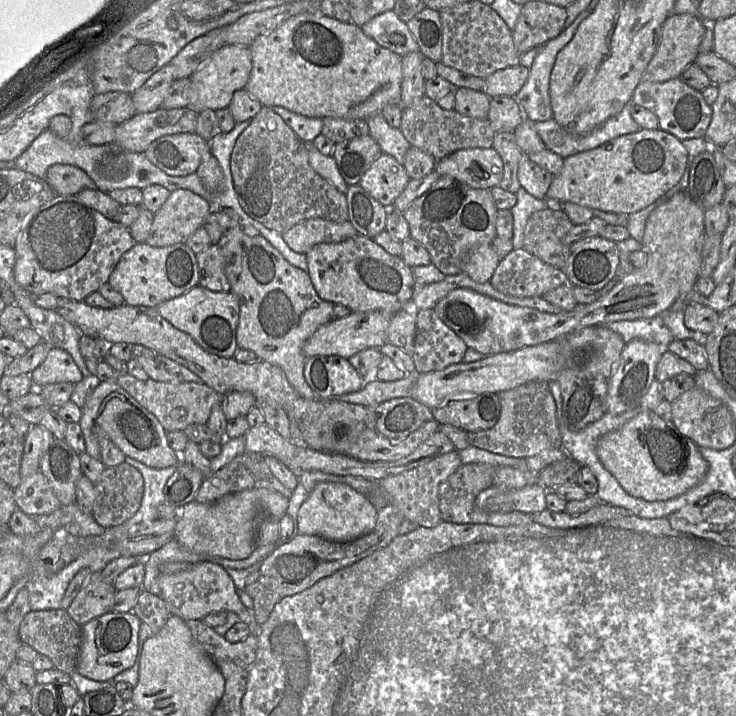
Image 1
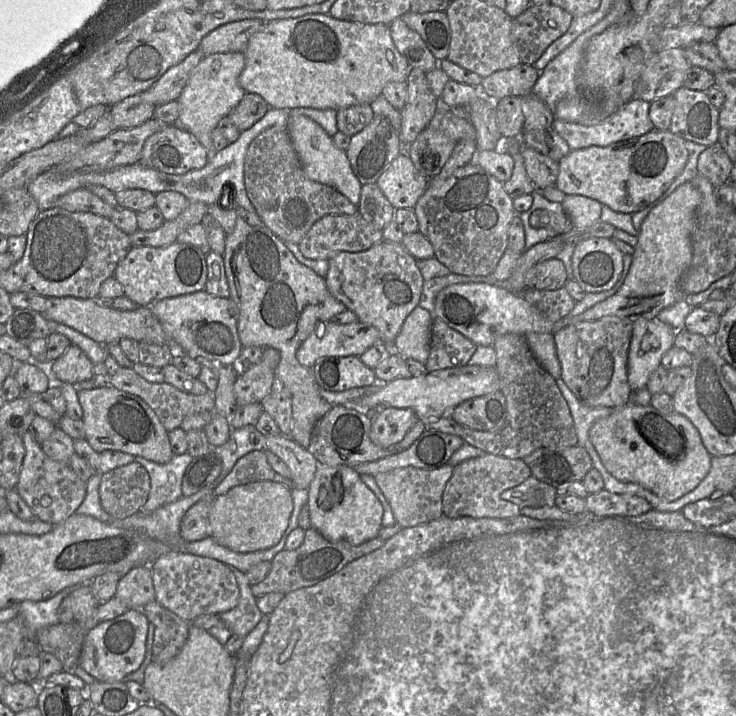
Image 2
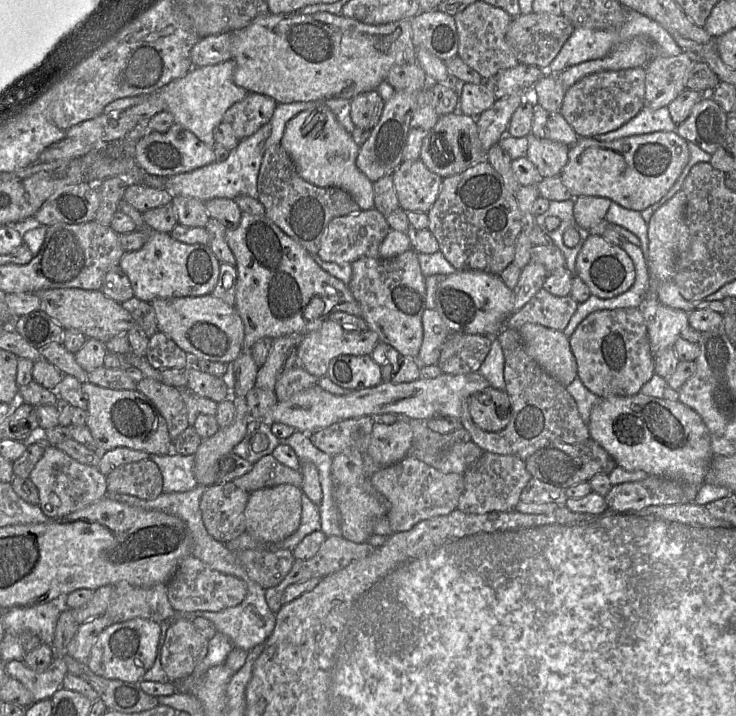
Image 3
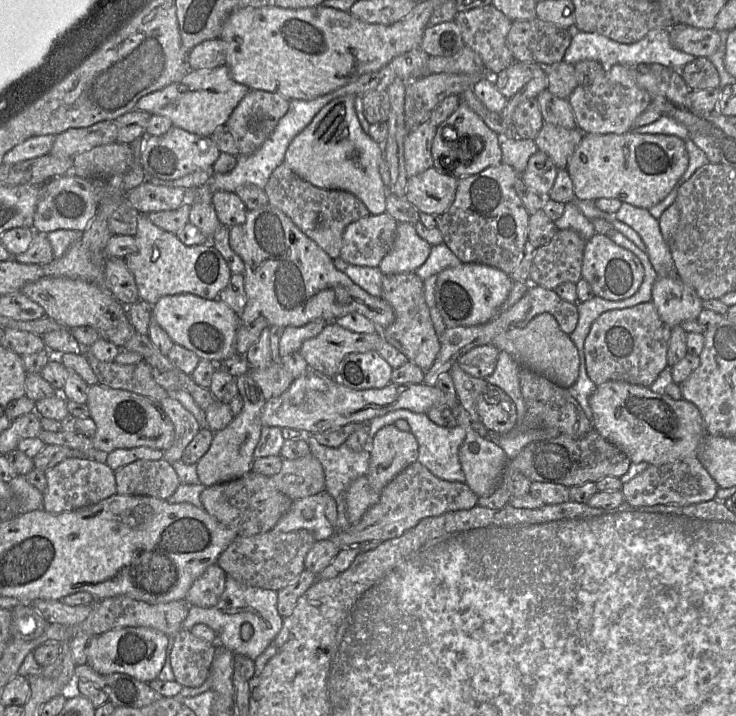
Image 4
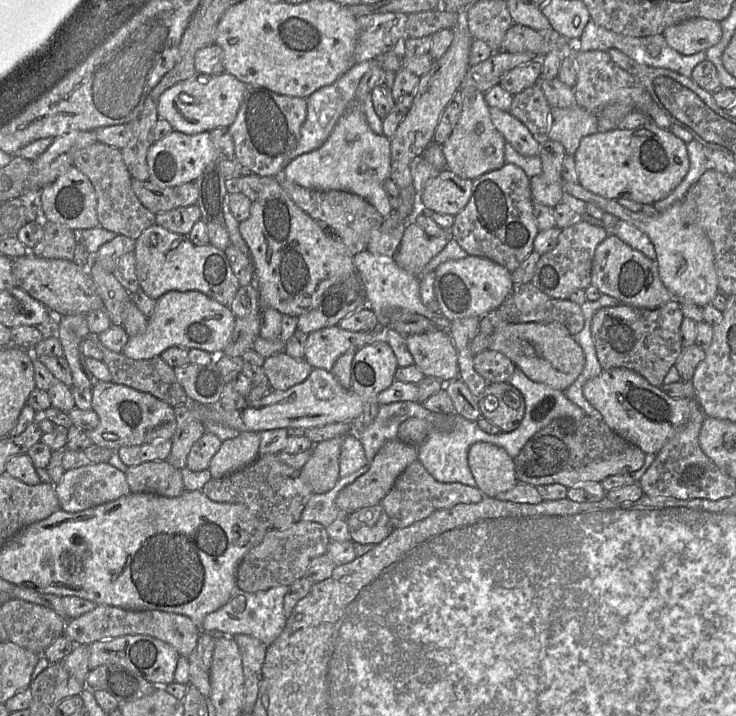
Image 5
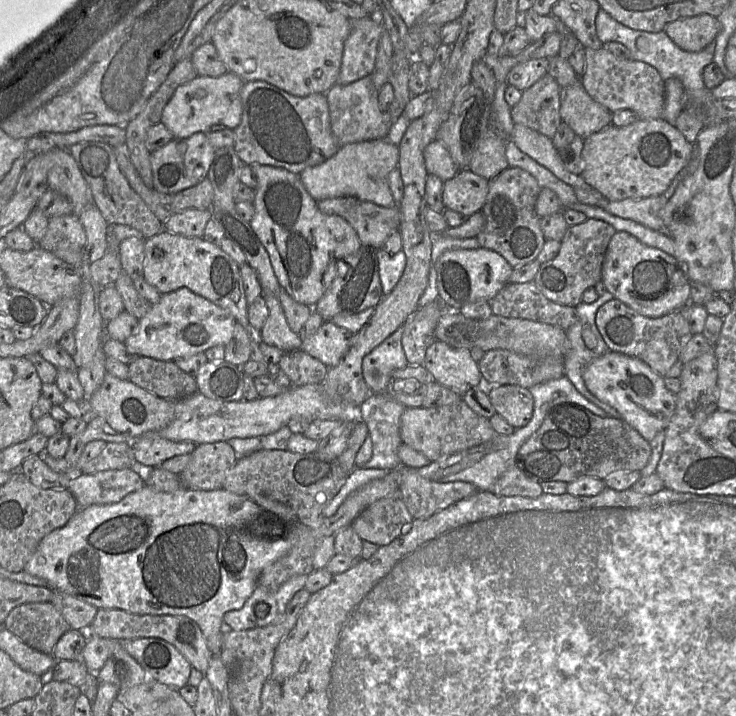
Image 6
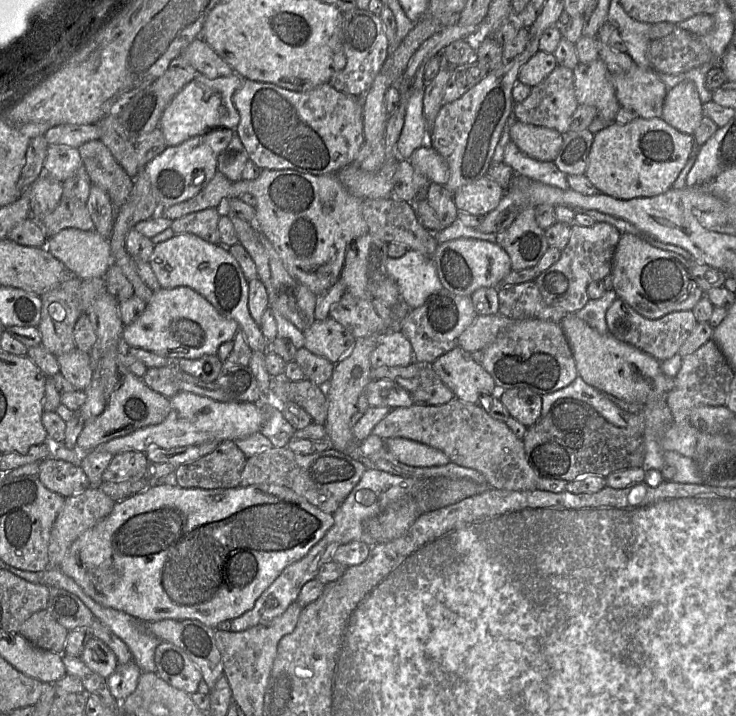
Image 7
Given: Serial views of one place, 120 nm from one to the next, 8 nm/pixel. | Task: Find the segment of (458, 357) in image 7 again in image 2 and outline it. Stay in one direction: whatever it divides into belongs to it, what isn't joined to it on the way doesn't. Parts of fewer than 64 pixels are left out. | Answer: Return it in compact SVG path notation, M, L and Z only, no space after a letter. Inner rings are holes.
M382 241L361 252L341 252L328 260L329 269L325 283L333 297L353 311L358 320L375 327L381 341L392 347L407 316L418 306L424 279L417 267L417 260L401 243Z

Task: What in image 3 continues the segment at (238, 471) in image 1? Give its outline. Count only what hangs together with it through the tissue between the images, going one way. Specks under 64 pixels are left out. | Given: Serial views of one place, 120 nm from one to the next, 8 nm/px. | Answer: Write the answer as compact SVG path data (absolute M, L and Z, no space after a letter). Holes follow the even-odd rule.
M268 454L258 459L252 469L237 477L233 483L249 492L280 484L301 486L303 476L298 468L291 468L280 463L273 455Z

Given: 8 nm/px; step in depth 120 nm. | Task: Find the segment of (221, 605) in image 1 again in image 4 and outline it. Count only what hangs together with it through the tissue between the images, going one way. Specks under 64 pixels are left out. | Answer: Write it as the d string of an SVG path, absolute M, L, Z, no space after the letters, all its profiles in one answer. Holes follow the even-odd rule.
M217 564L206 568L190 586L185 602L190 606L212 607L220 599L227 573Z

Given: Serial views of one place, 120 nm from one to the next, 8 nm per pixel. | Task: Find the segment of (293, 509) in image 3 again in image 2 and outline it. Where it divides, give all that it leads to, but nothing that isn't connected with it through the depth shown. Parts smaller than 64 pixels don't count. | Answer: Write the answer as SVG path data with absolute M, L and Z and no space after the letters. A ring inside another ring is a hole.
M257 481L235 486L215 496L209 514L210 537L237 552L252 552L277 544L294 509L291 491L279 482Z

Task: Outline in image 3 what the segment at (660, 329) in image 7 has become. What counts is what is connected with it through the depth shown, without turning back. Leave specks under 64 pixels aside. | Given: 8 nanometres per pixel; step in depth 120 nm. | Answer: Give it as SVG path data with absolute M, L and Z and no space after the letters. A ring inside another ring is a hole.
M638 307L591 313L569 337L569 344L577 362L577 377L590 392L602 399L636 395L655 374L655 356Z

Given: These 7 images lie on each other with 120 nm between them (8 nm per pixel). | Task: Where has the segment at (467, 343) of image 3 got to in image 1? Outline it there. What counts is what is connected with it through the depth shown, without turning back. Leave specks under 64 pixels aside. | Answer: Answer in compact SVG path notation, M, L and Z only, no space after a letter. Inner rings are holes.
M423 309L416 312L416 333L414 350L411 355L416 372L425 374L441 371L446 367L463 361L468 349L465 342L437 316L434 309Z

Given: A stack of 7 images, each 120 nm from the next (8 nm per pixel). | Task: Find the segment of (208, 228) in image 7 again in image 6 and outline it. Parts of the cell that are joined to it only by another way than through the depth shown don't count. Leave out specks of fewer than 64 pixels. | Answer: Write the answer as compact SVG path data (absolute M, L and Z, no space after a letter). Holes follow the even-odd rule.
M209 208L188 209L170 216L163 222L163 228L170 233L202 238L205 226L210 219Z

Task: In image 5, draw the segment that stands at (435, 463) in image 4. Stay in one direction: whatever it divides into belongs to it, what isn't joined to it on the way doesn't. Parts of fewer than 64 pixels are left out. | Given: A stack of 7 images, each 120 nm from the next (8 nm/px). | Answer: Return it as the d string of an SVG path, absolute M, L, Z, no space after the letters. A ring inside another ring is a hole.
M400 401L380 405L374 421L363 431L353 432L363 445L368 465L386 442L398 437L398 428L402 422L431 415L435 414L419 402ZM456 414L455 426L449 431L431 433L418 447L418 460L437 481L458 482L475 487L475 480L468 465L468 450L476 442L493 441L494 434L484 432L477 422L469 421Z

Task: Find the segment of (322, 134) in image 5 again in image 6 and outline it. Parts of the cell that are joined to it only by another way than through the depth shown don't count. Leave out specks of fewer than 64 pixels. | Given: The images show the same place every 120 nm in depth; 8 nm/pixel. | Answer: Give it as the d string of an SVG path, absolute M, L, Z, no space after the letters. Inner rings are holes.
M371 75L347 85L336 83L326 92L331 131L340 146L387 137L392 123L388 114L383 113L379 108L377 92Z

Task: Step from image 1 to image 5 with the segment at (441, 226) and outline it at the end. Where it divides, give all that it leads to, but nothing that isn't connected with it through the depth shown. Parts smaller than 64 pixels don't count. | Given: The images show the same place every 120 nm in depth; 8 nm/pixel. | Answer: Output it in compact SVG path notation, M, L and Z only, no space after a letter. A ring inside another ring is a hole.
M505 163L501 168L474 179L467 205L454 217L454 223L448 233L470 256L487 258L512 272L534 250L533 242L539 228L533 216L530 178L515 164Z

